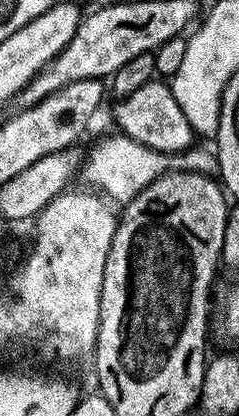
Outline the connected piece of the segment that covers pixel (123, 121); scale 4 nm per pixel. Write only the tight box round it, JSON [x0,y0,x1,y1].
[112,81,194,156]

